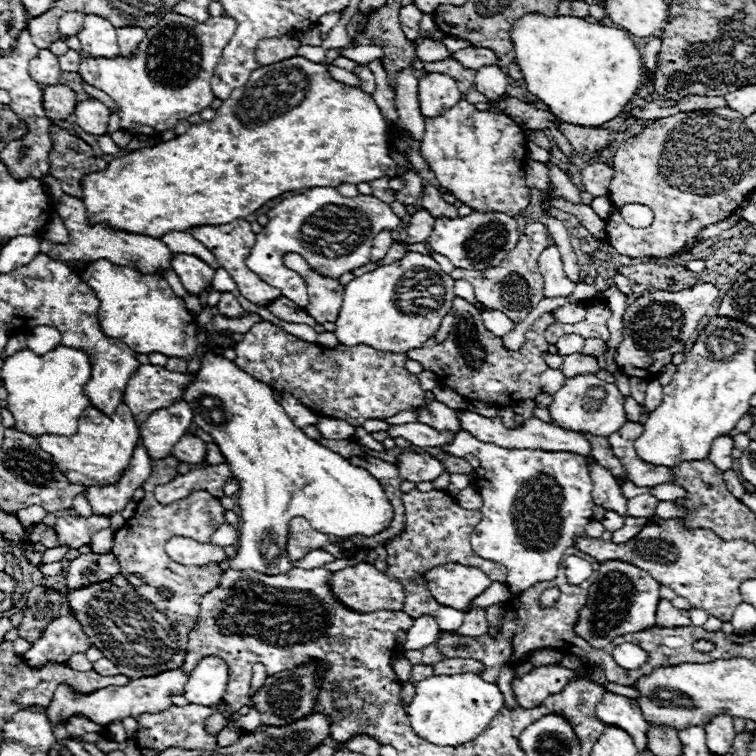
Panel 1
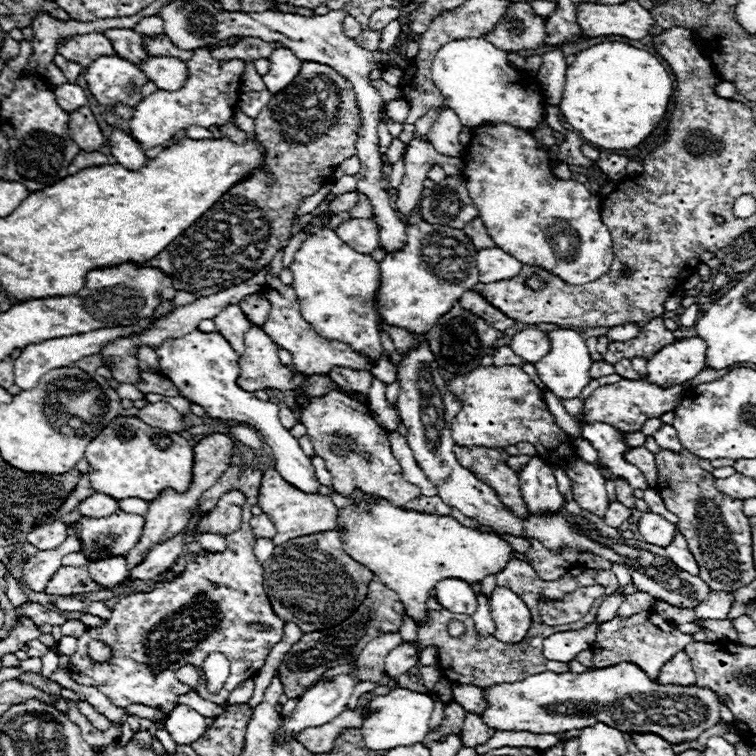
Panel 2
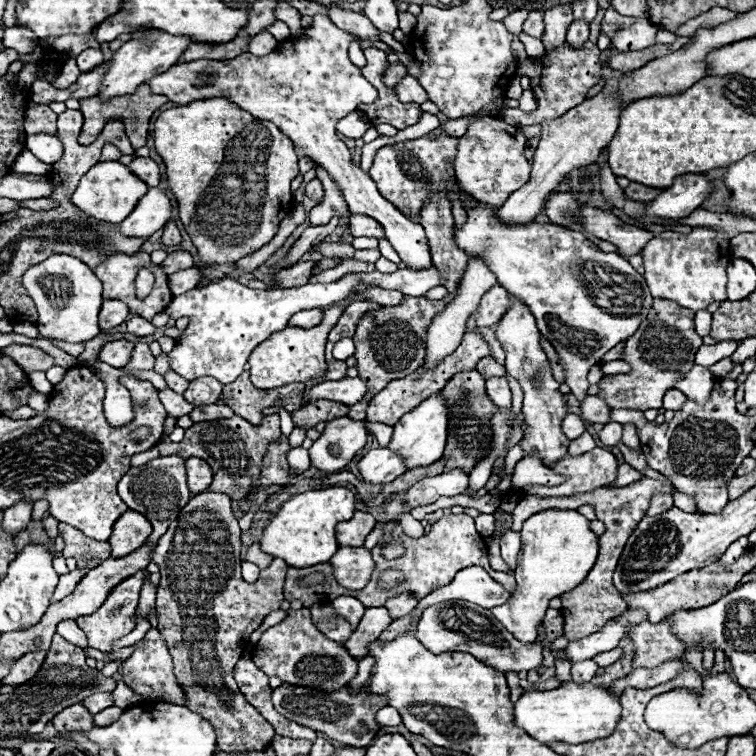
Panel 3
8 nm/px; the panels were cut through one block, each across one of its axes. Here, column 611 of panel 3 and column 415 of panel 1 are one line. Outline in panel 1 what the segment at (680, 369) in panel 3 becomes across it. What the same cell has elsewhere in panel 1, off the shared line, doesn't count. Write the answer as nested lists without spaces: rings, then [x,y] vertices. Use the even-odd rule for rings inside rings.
[[[260,322],[236,344],[234,362],[274,390],[294,394],[314,414],[362,426],[368,418],[382,420],[402,410],[414,410],[424,402],[424,390],[420,388],[418,378],[404,370],[406,360],[406,354],[386,354],[364,344],[338,344],[336,348],[324,350],[322,346],[306,344],[268,322]]]

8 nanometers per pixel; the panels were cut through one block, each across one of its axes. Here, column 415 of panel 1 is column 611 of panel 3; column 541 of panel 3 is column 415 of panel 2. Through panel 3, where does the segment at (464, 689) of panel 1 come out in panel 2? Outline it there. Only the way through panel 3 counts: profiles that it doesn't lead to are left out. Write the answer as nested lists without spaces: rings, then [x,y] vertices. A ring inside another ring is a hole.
[[[394,688],[384,696],[372,698],[364,710],[370,710],[368,716],[362,718],[362,736],[370,750],[392,750],[396,746],[406,746],[414,742],[422,742],[428,734],[428,720],[434,710],[434,702],[430,696],[412,692],[408,688]]]

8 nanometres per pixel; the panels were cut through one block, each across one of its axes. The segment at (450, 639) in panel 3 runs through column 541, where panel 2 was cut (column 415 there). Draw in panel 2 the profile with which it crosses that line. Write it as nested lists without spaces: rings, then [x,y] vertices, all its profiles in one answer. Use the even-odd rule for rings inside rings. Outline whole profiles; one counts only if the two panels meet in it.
[[[400,644],[398,648],[394,648],[388,656],[386,656],[386,674],[388,676],[400,676],[406,674],[408,670],[412,670],[418,664],[418,652],[420,648],[416,644]]]

